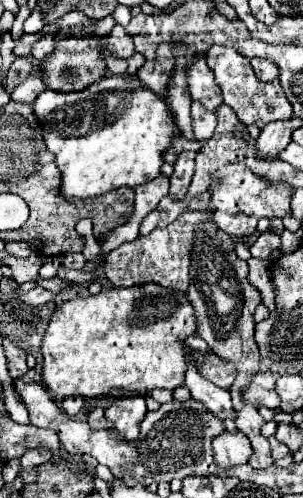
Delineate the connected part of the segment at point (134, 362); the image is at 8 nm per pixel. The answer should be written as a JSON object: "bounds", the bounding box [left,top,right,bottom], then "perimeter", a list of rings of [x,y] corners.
{"bounds":[43,282,203,400],"perimeter":[[[155,282],[131,288],[111,288],[95,296],[69,300],[53,312],[49,328],[43,336],[43,384],[59,400],[65,396],[95,398],[111,392],[113,388],[127,390],[129,394],[151,392],[155,388],[175,390],[185,386],[185,370],[191,360],[195,360],[197,370],[201,368],[203,354],[185,346],[185,338],[193,336],[195,332],[197,318],[187,294],[175,288],[159,286]]]}

